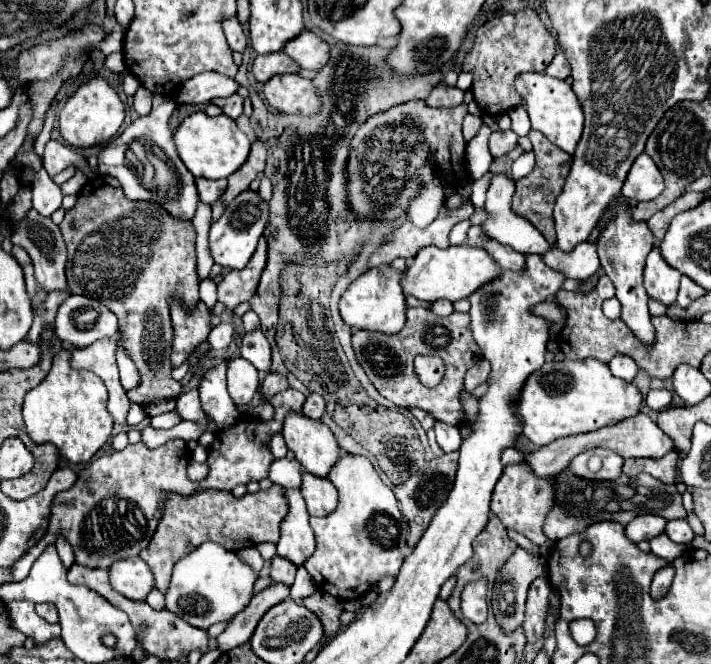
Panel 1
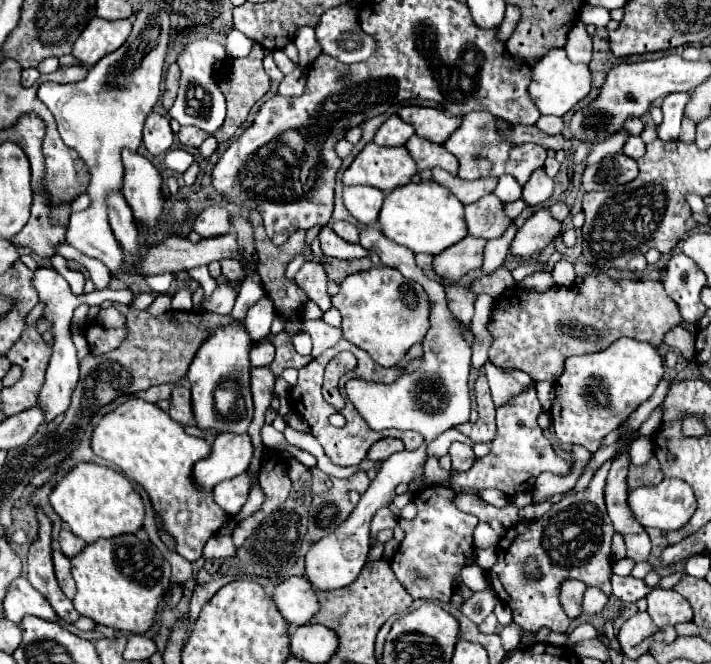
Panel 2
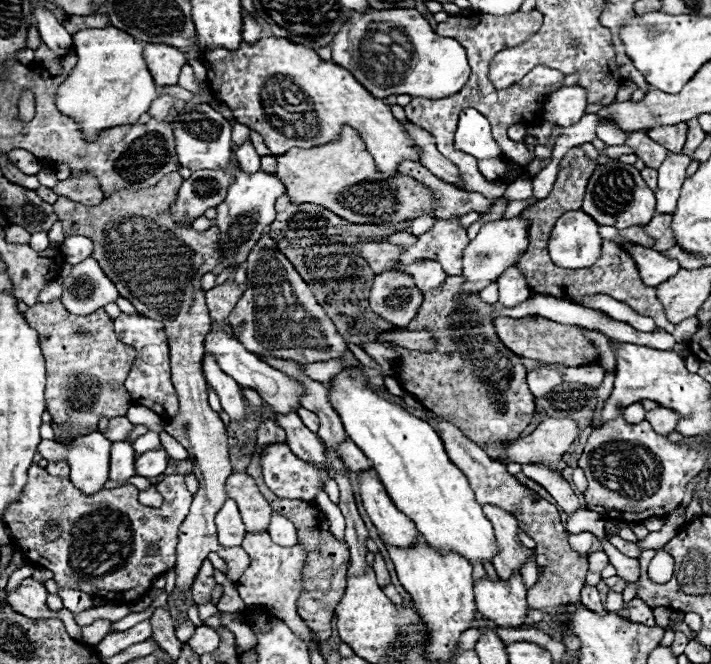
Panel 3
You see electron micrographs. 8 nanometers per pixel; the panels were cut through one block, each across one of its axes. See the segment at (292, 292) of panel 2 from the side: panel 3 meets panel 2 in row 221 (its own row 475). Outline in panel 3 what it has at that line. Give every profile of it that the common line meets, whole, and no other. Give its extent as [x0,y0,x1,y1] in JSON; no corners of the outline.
[246,456,350,642]

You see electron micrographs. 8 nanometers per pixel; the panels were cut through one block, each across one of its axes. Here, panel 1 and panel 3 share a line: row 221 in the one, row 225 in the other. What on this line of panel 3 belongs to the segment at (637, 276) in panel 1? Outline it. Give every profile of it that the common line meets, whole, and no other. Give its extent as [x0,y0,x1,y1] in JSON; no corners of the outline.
[582,160,656,230]

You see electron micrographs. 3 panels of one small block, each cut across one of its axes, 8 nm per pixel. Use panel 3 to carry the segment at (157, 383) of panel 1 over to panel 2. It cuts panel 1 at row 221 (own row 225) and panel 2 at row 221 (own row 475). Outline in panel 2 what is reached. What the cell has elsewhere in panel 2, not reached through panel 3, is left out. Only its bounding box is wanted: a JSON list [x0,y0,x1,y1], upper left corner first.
[194,206,232,238]

